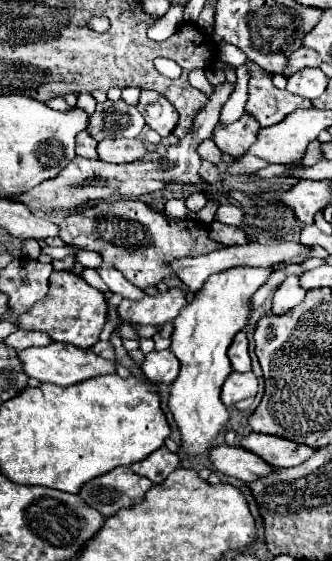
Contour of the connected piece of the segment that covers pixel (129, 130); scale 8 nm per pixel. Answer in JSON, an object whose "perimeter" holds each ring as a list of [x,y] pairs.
{"perimeter":[[[122,99],[116,101],[116,103],[98,103],[96,105],[96,113],[90,117],[90,125],[88,125],[88,131],[90,135],[96,139],[96,141],[102,141],[102,139],[118,139],[118,137],[128,137],[128,139],[134,139],[140,135],[140,131],[144,129],[144,119],[142,115],[138,113],[136,107],[128,107]]]}

